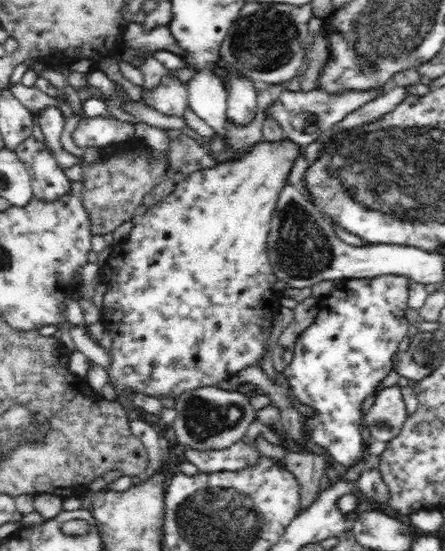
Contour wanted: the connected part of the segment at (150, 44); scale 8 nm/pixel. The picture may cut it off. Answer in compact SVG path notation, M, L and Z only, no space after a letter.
M130 21L124 32L124 43L127 43L128 47L146 52L166 50L182 58L186 55L186 50L178 44L168 25L159 25L148 31L141 24Z

